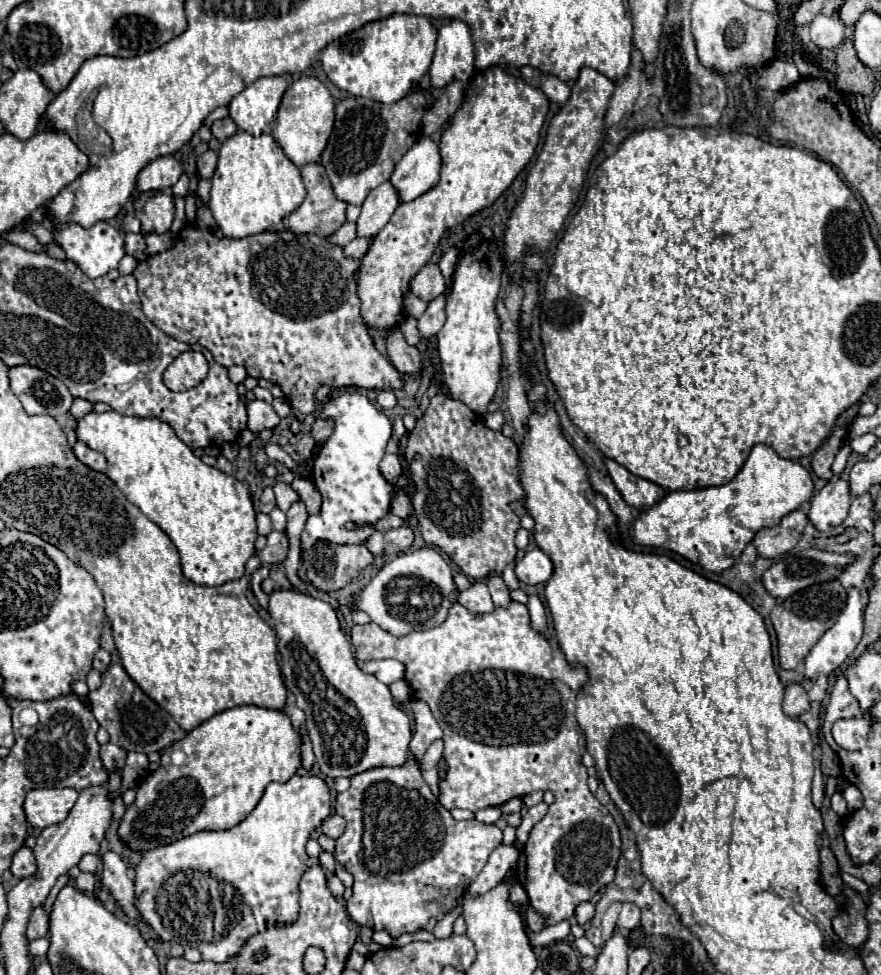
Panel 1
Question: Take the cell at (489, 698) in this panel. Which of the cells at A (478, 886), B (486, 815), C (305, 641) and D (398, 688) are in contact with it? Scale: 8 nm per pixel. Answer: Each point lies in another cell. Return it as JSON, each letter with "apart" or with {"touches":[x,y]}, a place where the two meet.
{"A":{"touches":[517,860]},"B":{"touches":[487,806]},"C":{"touches":[353,652]},"D":{"touches":[410,686]}}

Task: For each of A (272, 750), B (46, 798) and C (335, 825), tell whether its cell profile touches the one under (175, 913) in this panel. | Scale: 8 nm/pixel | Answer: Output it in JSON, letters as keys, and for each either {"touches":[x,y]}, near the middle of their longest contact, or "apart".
{"A":{"touches":[222,829]},"B":"apart","C":{"touches":[323,820]}}

